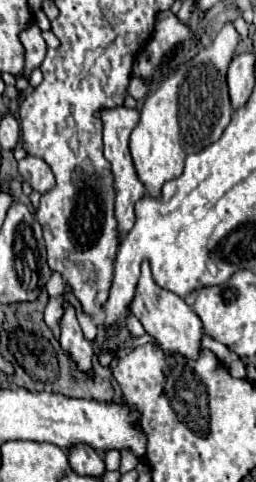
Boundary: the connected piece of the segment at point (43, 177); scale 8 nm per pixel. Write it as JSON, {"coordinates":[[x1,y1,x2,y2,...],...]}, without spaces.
{"coordinates":[[27,155,25,159,21,159,19,161,19,173,21,173,23,181,27,181,33,187,33,191,39,191,41,195,55,187,55,177,53,177,51,169,39,157]]}

